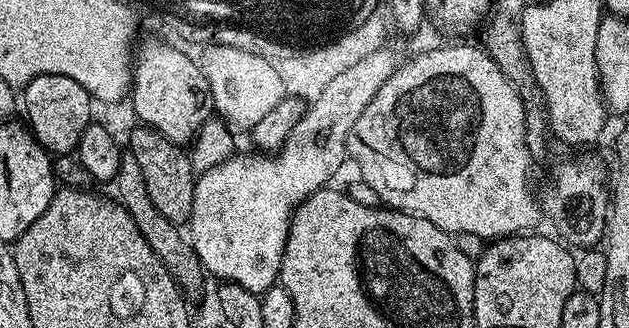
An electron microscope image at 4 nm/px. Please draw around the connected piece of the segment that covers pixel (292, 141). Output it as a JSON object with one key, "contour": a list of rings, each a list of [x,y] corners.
{"contour":[[[369,59],[349,67],[345,75],[339,75],[337,82],[329,83],[329,91],[321,95],[317,107],[308,107],[301,115],[300,121],[291,129],[285,143],[273,153],[252,153],[241,156],[234,154],[232,159],[225,159],[219,165],[200,172],[193,184],[193,200],[187,224],[187,238],[193,251],[199,257],[202,268],[214,275],[214,280],[241,285],[251,289],[251,293],[261,295],[268,287],[278,282],[283,261],[283,249],[289,232],[289,221],[300,203],[311,193],[322,190],[325,183],[344,163],[347,163],[347,140],[353,131],[355,121],[371,103],[371,97],[381,88]]]}

